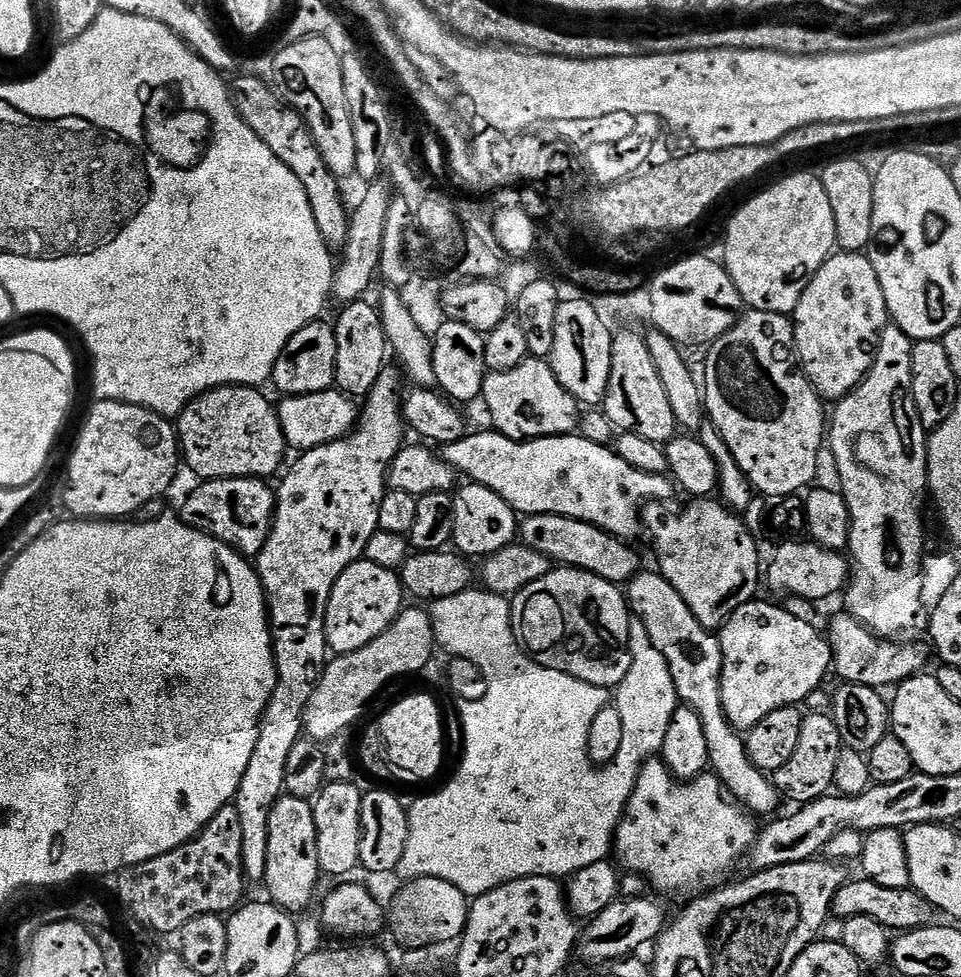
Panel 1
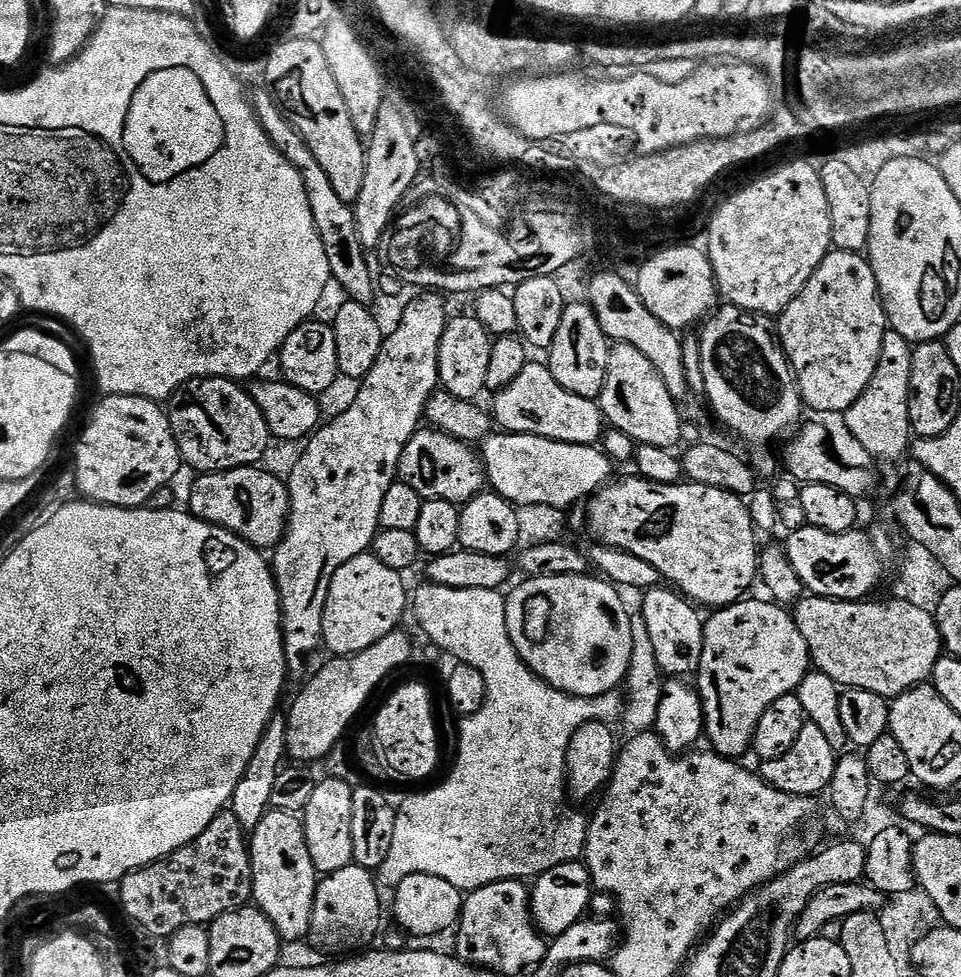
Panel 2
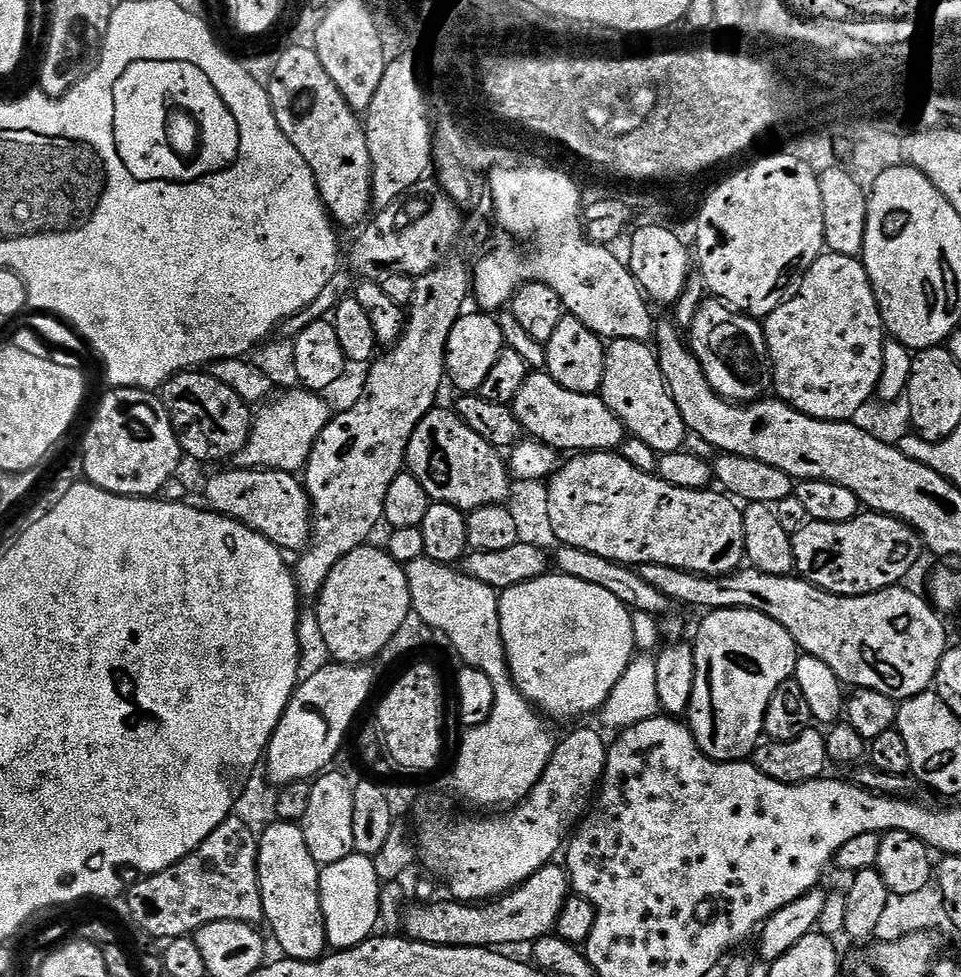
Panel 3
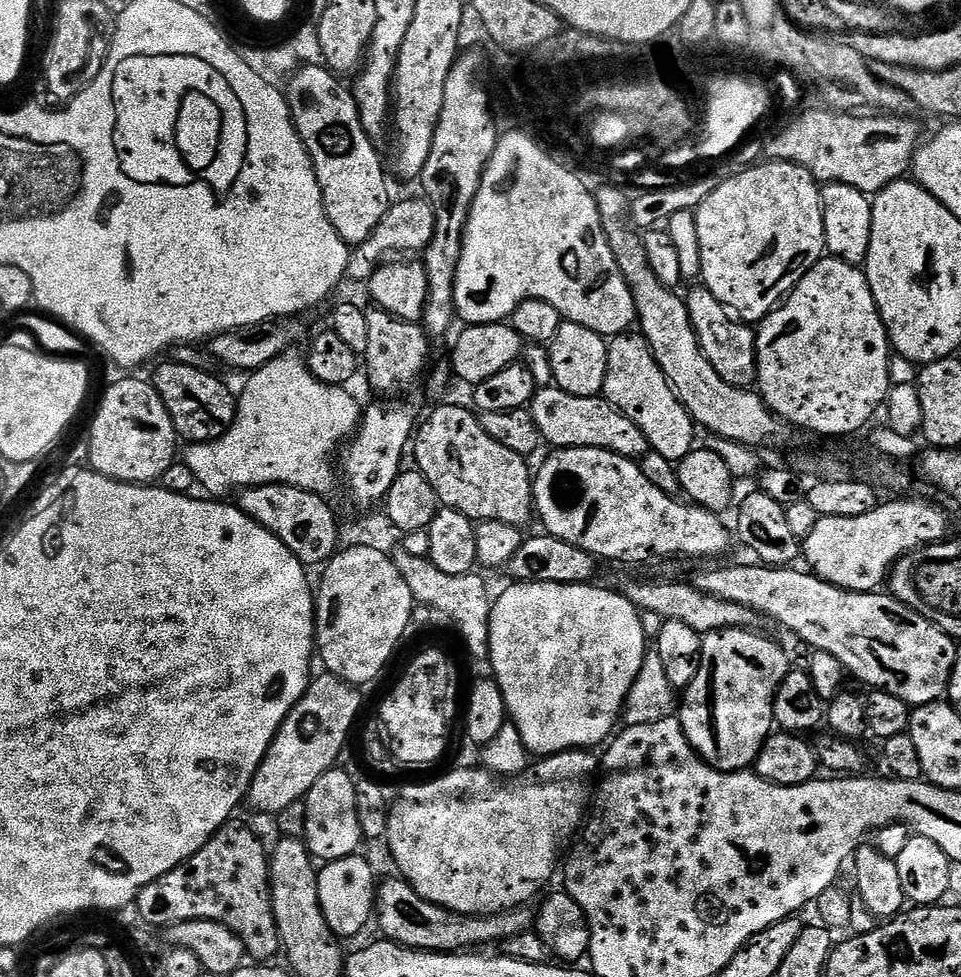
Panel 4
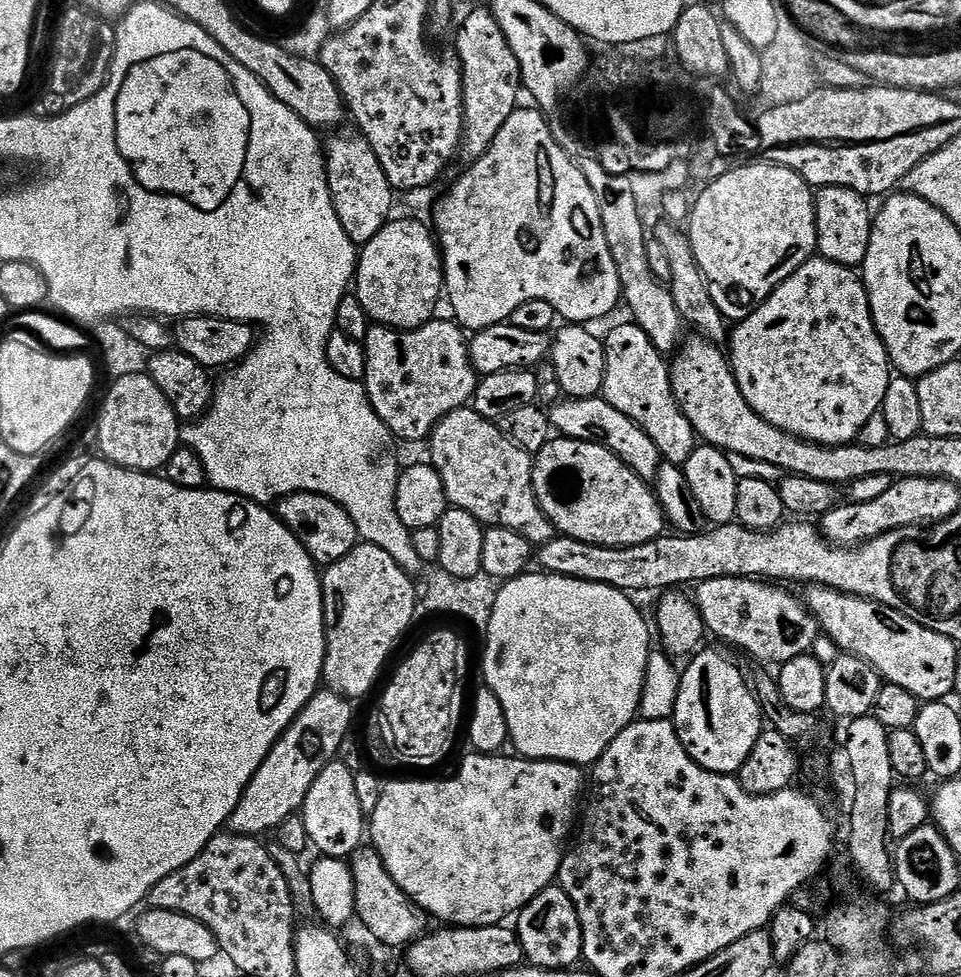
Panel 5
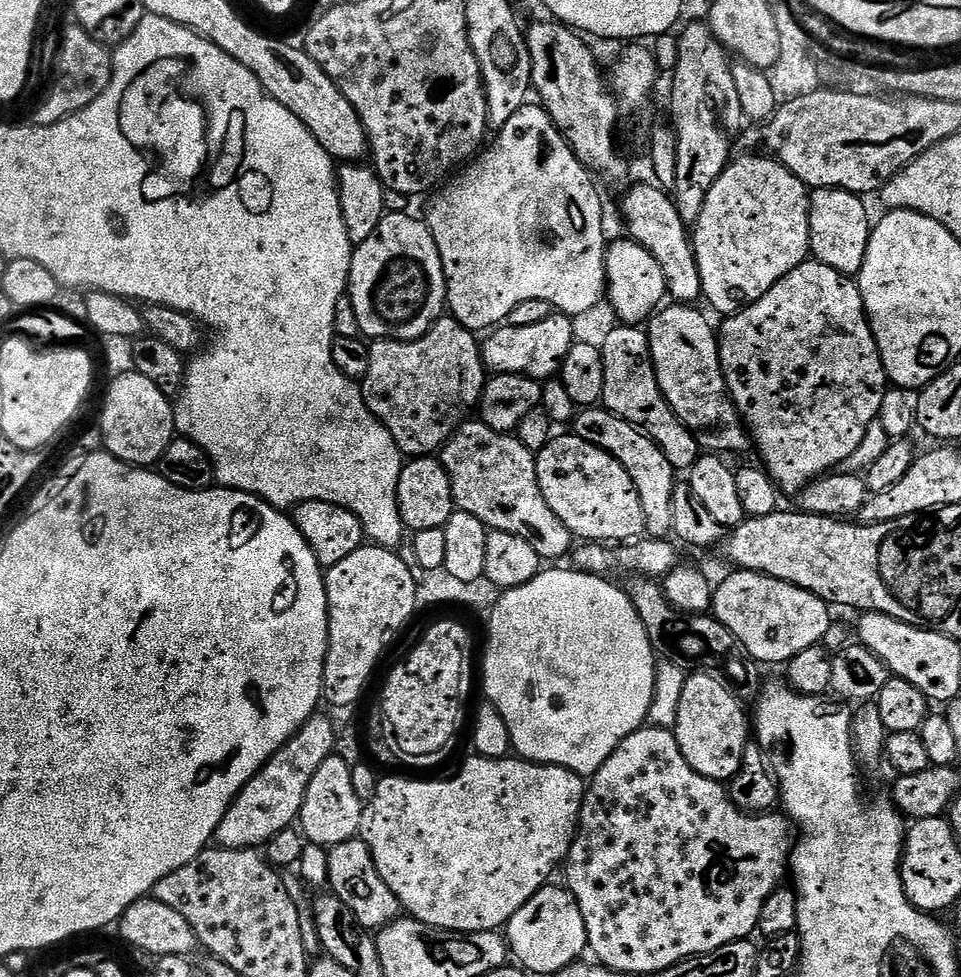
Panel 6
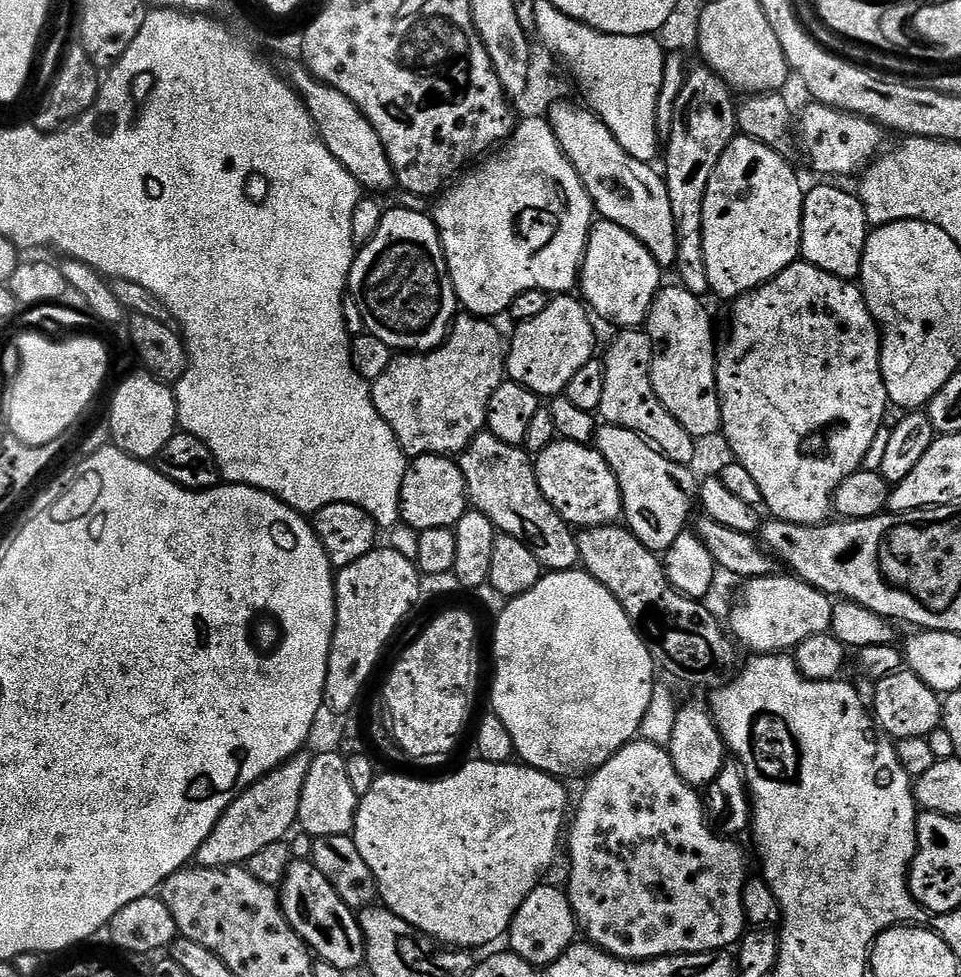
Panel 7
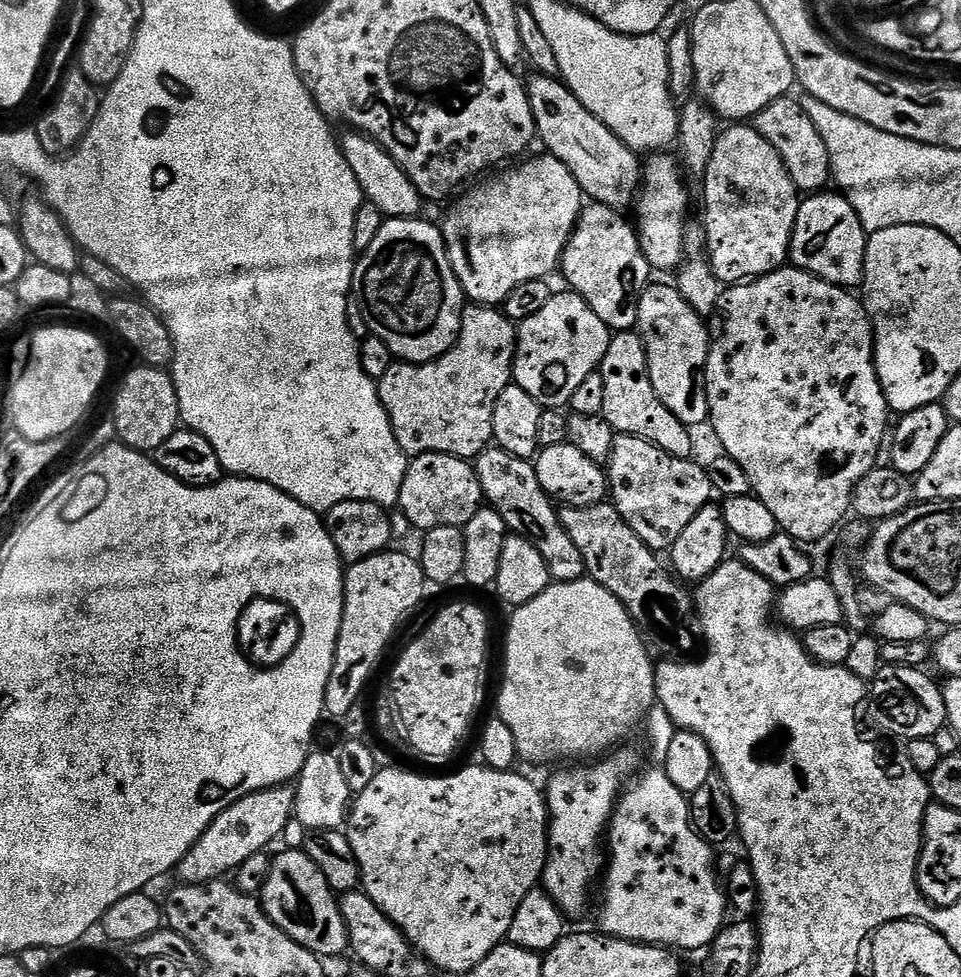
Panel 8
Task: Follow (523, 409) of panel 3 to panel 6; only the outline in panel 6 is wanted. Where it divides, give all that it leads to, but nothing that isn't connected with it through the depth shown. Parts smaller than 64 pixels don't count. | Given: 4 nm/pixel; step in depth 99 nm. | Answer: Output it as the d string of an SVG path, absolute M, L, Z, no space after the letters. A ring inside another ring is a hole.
M593 406L577 411L570 428L575 435L581 436L586 442L597 444L602 450L606 450L624 467L626 474L630 474L630 478L638 490L647 535L652 538L667 537L672 532L674 522L672 499L674 490L678 487L678 480L676 480L678 472L668 461L666 454L662 454L659 446L649 436L644 435L640 429L622 418L613 416L603 406Z

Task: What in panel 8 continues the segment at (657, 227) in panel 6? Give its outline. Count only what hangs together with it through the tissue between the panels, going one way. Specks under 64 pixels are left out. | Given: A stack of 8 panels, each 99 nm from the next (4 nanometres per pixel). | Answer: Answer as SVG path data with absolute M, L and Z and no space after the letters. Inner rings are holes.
M532 74L532 77L527 77L526 87L530 110L536 123L536 134L539 143L542 142L548 147L545 148L547 155L558 158L558 162L562 162L562 166L566 166L566 170L574 174L581 192L589 201L605 204L617 210L631 209L642 184L642 162L639 155L627 148L602 121L594 118L594 114L590 114L590 110L586 110L586 106L578 102L578 98L564 85L563 80L555 75Z

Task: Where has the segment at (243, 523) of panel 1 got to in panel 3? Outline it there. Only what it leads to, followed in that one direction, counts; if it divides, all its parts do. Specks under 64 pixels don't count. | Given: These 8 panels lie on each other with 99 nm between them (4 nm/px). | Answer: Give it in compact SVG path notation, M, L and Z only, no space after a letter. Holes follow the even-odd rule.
M231 470L232 472L220 472L217 476L209 475L202 489L207 507L213 512L219 512L231 516L234 520L253 527L267 538L271 544L284 546L287 540L307 541L310 536L310 501L308 489L293 473L280 471L243 471Z

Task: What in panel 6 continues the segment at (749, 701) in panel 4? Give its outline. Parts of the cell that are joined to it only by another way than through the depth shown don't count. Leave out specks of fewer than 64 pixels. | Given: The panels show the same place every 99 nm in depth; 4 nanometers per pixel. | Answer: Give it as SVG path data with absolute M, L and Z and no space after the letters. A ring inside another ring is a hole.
M700 670L689 675L682 688L674 727L676 741L682 750L682 758L686 758L698 774L711 780L728 782L738 774L750 743L750 716L744 713L745 705L735 691L719 675L707 676L704 672L707 671Z

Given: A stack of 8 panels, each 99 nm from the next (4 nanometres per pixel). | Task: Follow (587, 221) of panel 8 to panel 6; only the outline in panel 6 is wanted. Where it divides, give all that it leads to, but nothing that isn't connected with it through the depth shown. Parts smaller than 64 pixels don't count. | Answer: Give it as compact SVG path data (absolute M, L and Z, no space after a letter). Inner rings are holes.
M631 238L616 240L607 245L604 254L606 270L606 300L612 303L621 325L640 326L665 303L668 296L666 276L653 254Z

